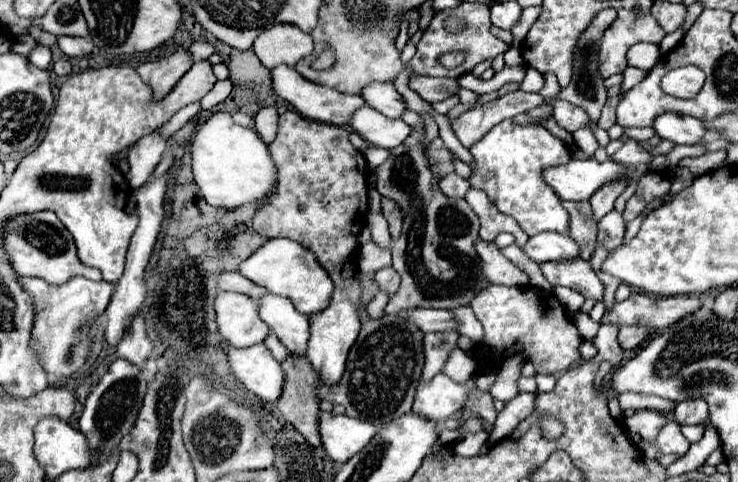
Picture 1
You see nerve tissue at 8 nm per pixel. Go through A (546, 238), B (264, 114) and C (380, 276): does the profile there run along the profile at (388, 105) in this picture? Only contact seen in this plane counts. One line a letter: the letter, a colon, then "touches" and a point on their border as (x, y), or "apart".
A: apart
B: apart
C: apart

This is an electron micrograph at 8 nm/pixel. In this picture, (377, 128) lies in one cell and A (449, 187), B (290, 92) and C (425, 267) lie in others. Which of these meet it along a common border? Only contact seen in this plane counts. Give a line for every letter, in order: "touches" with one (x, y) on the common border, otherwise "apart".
A: apart
B: touches (353, 112)
C: touches (403, 141)

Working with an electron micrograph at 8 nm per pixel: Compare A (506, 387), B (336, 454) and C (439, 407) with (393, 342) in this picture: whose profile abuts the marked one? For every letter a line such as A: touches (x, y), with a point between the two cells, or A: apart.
A: apart
B: touches (362, 419)
C: touches (414, 395)

